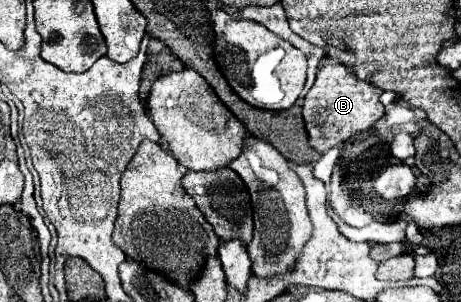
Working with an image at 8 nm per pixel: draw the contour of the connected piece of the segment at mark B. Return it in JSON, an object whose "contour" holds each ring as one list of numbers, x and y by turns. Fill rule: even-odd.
{"contour":[[324,59,322,69,318,71,314,87,304,97,302,117,308,131,308,141,318,153,326,153,330,147,350,139,358,131,370,129,382,115,384,105,380,103,382,91,370,83,354,79,352,73,334,59]]}

